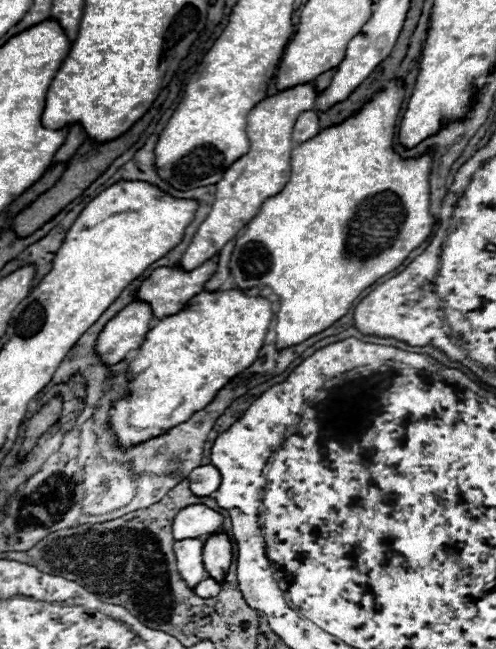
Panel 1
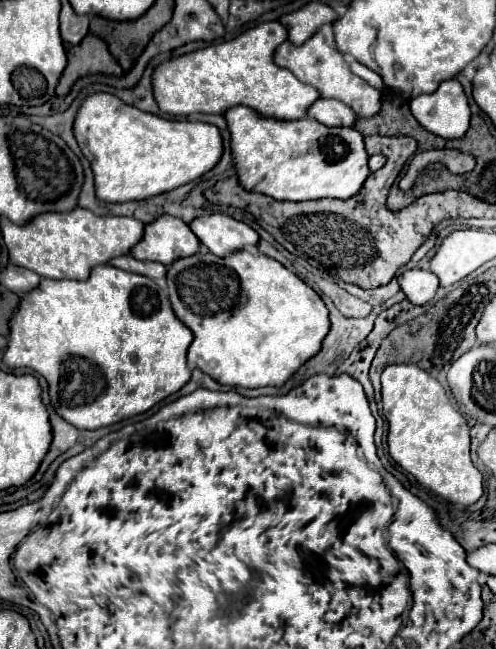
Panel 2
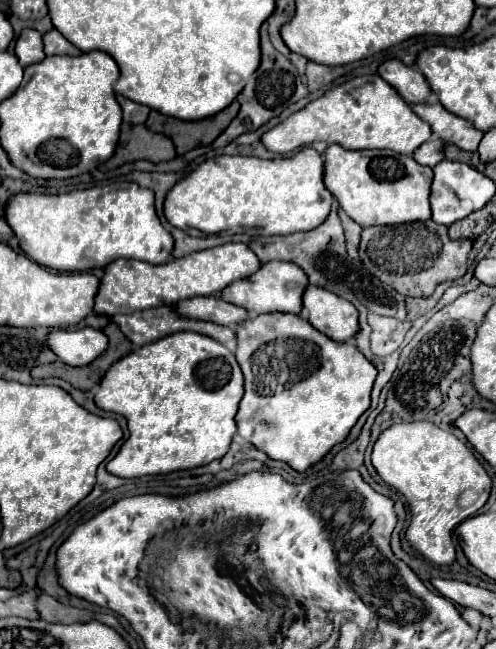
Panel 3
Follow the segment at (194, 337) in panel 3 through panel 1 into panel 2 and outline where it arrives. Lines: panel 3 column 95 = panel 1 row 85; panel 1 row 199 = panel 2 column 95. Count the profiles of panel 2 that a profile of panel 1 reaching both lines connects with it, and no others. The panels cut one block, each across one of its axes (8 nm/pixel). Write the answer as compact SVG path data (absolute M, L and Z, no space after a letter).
M110 264L96 266L86 282L44 278L38 288L22 296L18 312L10 320L8 340L6 366L40 372L50 384L50 400L56 412L82 430L96 430L148 412L192 378L192 370L186 364L192 332L176 320L168 292L150 278Z

